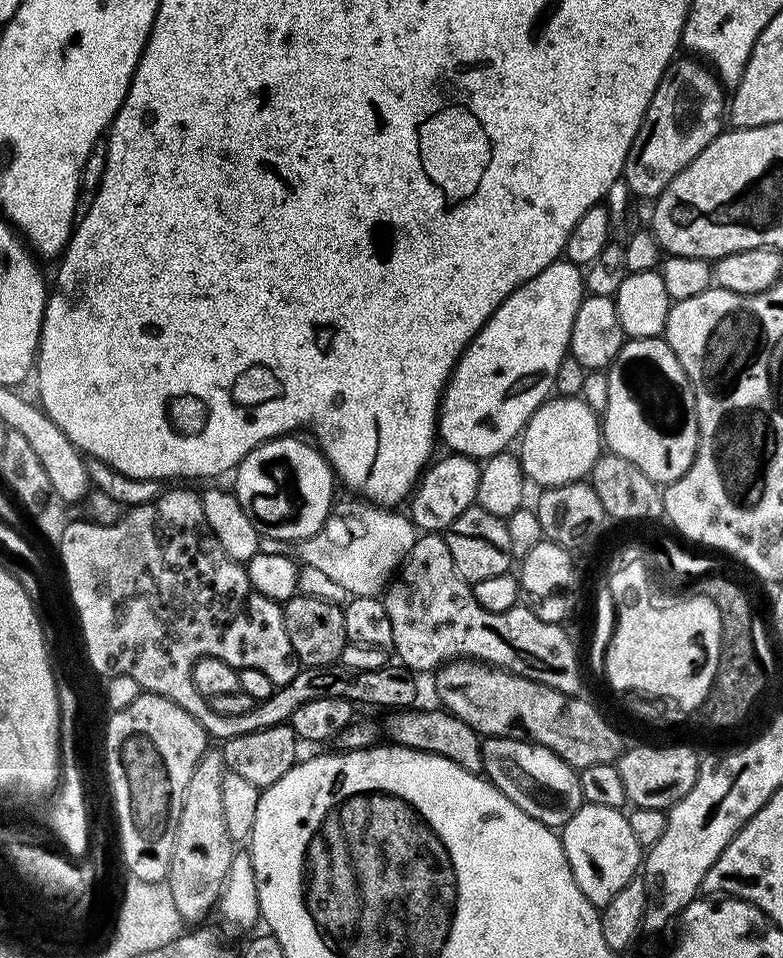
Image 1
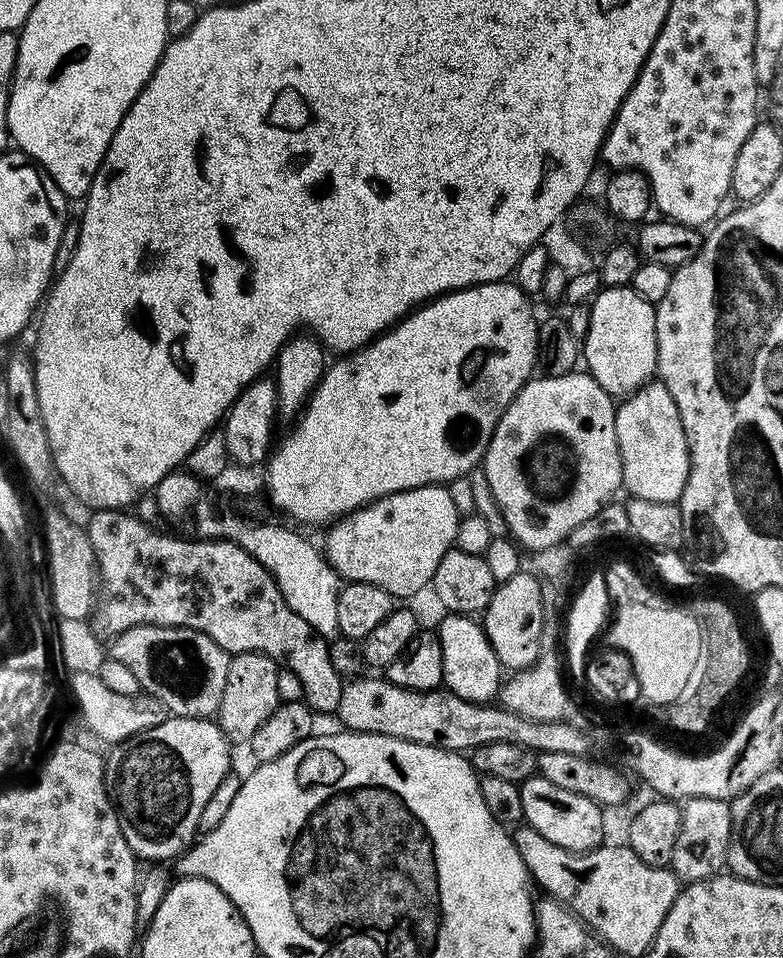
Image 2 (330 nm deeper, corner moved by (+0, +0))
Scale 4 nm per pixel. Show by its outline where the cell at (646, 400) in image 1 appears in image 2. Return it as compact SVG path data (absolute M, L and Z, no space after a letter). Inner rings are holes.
M649 382L632 395L623 397L616 409L616 433L624 475L622 484L626 492L628 488L627 495L650 498L650 502L677 503L688 481L688 439L678 406L674 406L674 398L670 398L670 390L666 390L666 386L659 382Z

